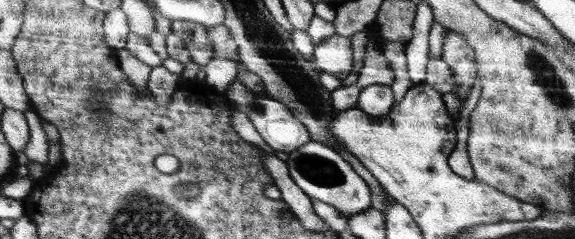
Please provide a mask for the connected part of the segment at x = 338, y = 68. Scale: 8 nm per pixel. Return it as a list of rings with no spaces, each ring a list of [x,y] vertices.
[[[335,34],[315,45],[312,60],[318,65],[319,71],[333,74],[343,81],[352,72],[352,47],[352,39]]]

